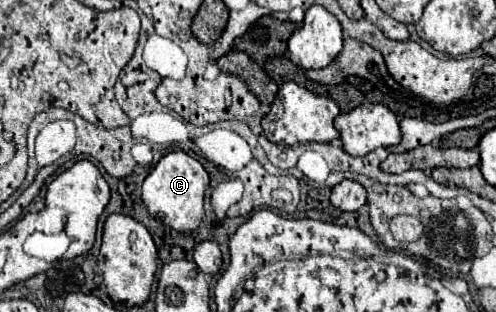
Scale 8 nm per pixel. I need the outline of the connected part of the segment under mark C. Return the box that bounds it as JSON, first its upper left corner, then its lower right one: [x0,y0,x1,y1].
[141,151,209,231]

